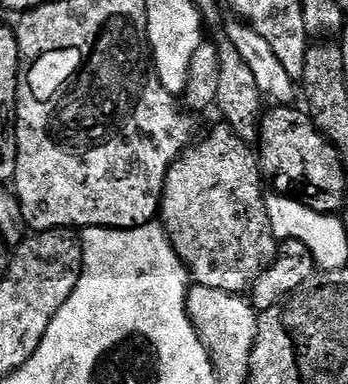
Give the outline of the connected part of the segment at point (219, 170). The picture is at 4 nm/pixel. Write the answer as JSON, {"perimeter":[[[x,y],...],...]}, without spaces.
{"perimeter":[[[220,125],[210,133],[206,139],[198,138],[196,142],[185,148],[181,156],[169,167],[169,172],[165,177],[165,188],[161,194],[161,210],[159,212],[160,226],[165,228],[165,234],[169,236],[169,244],[175,249],[175,253],[181,258],[181,264],[189,272],[189,278],[198,287],[207,289],[219,289],[232,295],[241,295],[252,288],[253,283],[272,265],[273,260],[279,254],[279,240],[273,234],[271,221],[269,220],[268,210],[265,207],[266,192],[261,192],[263,180],[259,174],[259,159],[255,154],[254,148],[245,143],[226,125]]]}

